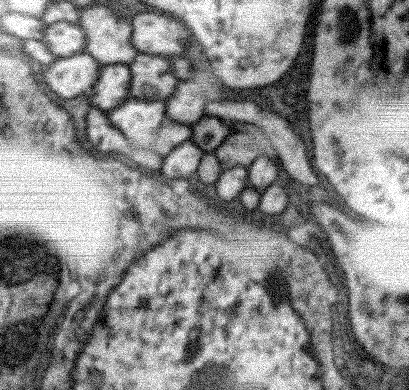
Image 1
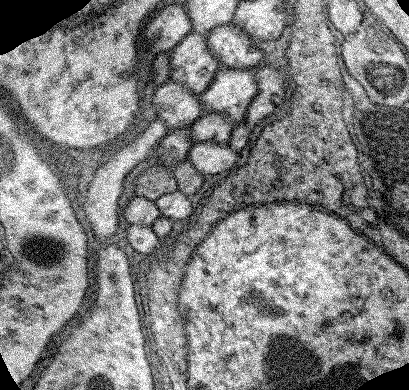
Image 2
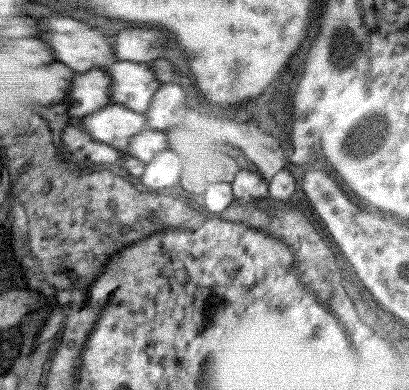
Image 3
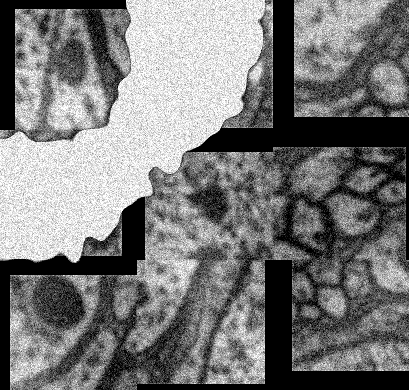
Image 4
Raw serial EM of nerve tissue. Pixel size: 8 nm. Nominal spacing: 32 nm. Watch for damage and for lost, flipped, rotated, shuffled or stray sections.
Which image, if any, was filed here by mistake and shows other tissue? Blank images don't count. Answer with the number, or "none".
none

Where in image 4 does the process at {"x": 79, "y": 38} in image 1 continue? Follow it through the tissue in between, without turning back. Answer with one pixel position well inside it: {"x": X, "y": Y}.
{"x": 364, "y": 180}

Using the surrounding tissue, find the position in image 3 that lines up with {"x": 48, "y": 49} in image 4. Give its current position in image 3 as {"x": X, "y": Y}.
{"x": 372, "y": 37}

